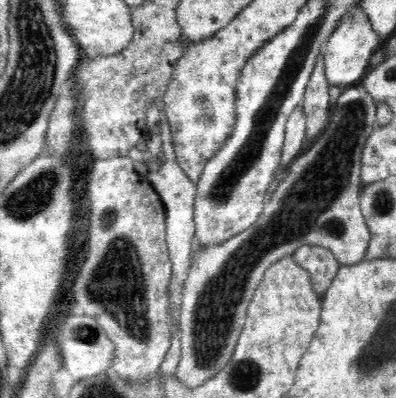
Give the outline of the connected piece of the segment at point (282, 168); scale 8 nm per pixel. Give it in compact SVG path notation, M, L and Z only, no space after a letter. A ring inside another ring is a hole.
M302 102L295 108L289 116L286 124L286 135L284 138L283 150L281 151L281 160L273 177L272 183L265 194L265 201L271 199L275 193L275 188L283 182L285 174L291 163L297 158L297 154L303 150L303 140L306 135L306 114L304 113Z

